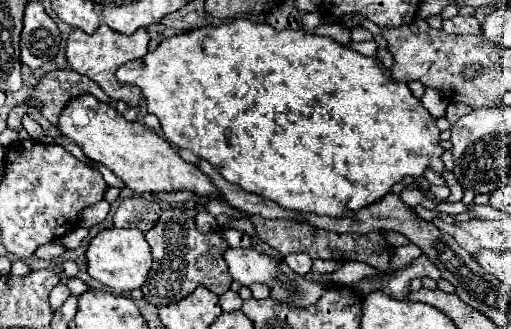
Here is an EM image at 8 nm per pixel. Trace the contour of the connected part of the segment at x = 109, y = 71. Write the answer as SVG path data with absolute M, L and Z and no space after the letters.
M100 26L92 36L88 36L82 30L72 30L72 34L66 40L66 58L72 70L76 70L78 74L86 74L92 82L96 82L112 100L124 100L130 106L136 106L140 102L140 88L132 86L132 84L120 84L116 80L116 70L132 60L138 60L142 56L146 56L148 52L148 44L150 44L150 36L146 32L146 28L138 28L134 34L126 36L126 34L118 34L114 30L110 30L108 26Z

